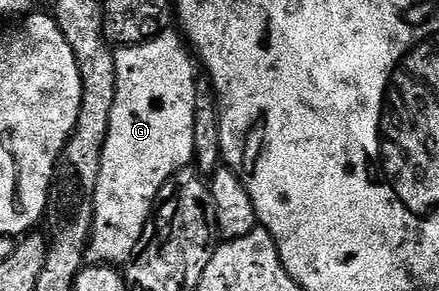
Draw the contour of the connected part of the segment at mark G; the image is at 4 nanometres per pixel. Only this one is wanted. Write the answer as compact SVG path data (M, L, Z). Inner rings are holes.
M164 31L151 41L115 53L117 87L95 188L95 220L89 238L92 262L126 262L144 240L161 187L174 173L192 164L194 64L192 50L175 31Z

